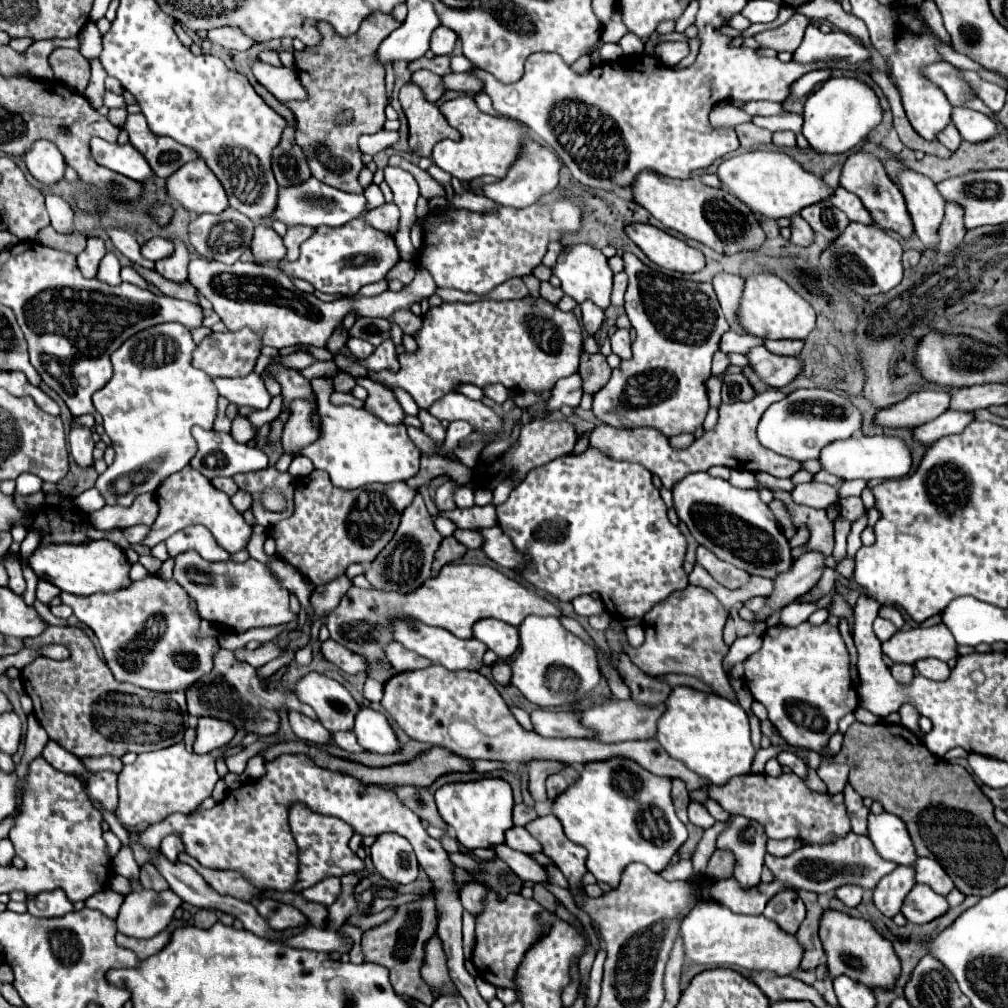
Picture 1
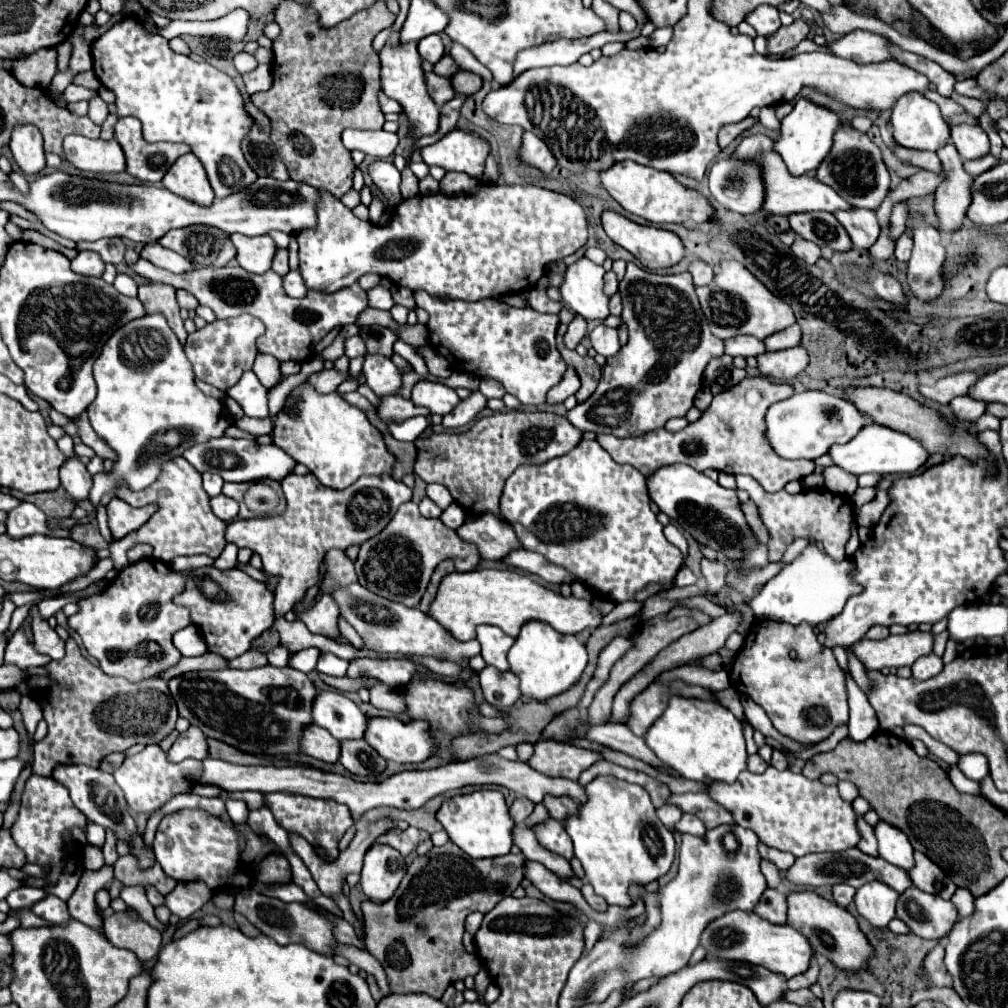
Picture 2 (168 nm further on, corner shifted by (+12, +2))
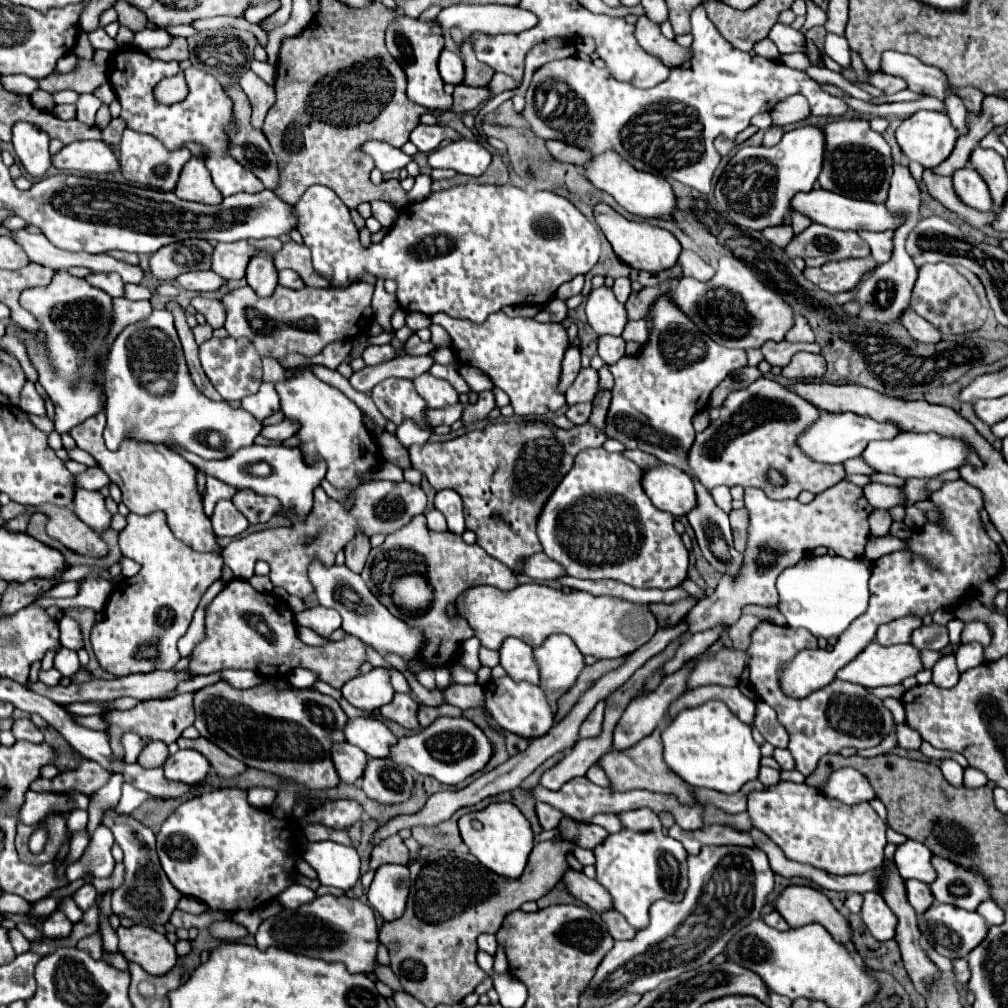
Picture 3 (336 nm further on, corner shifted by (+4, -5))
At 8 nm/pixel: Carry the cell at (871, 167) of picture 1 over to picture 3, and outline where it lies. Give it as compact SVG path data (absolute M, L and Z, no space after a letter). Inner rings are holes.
M838 119L824 125L824 165L818 177L822 189L840 193L852 199L864 199L874 203L884 203L888 197L890 177L892 177L892 157L890 145L884 137L870 129L866 119Z

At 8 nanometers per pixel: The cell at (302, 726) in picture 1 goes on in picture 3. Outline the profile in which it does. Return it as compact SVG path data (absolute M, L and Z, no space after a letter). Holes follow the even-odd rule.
M338 743L332 747L332 761L344 783L356 783L364 773L368 755L350 743Z

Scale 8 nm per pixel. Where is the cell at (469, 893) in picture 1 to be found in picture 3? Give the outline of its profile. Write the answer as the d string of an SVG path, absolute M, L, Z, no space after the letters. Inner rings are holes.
M488 933L480 935L478 937L478 947L480 947L480 951L486 951L488 955L494 957L494 953L496 953L496 937L488 935Z

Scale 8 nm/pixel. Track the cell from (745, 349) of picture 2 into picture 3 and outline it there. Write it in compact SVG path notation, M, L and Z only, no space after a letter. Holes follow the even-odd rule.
M768 341L768 343L762 345L760 351L762 351L764 359L770 365L786 367L796 353L800 353L800 351L806 351L806 353L822 353L822 347L818 343L788 343L788 341L774 343L774 341Z

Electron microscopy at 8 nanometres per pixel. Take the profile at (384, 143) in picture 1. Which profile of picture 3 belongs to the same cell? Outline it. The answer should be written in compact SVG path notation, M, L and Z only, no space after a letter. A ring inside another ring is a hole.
M368 141L362 145L362 151L368 153L376 161L376 167L382 173L400 171L412 161L412 157L408 157L402 149L396 149L388 143L382 143L382 141Z

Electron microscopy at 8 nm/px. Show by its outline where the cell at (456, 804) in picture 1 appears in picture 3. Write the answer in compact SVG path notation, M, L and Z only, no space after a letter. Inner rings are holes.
M492 803L484 811L468 813L460 819L458 827L462 833L462 841L484 867L508 879L518 879L524 873L528 855L534 847L534 833L528 819L512 803Z

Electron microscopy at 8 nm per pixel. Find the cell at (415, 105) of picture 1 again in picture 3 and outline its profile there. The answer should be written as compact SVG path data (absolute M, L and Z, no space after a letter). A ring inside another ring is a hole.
M400 13L386 29L386 47L408 75L408 99L410 101L428 109L452 107L452 97L444 93L444 81L438 73L438 57L444 49L444 37L436 21L432 25L432 21L428 23L420 19L410 19Z

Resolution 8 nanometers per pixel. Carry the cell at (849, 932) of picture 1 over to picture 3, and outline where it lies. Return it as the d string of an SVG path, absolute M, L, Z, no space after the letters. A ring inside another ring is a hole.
M790 885L772 901L772 907L786 919L790 927L820 923L842 945L846 945L852 937L844 915L840 915L830 899L814 887Z

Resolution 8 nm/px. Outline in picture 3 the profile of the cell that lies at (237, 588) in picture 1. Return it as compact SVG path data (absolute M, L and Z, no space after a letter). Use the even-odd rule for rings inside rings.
M234 579L210 603L206 611L206 637L194 647L186 673L210 675L232 667L256 669L266 677L286 677L292 669L304 667L316 673L318 681L324 681L334 689L342 689L346 681L360 675L360 665L366 661L366 645L352 635L322 647L304 645L296 635L294 613L290 613L284 601L270 593L254 591L248 581Z

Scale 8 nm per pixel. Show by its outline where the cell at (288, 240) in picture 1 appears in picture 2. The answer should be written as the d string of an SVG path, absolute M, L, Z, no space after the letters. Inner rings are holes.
M278 248L276 250L272 270L276 270L280 276L286 276L286 272L288 272L288 248Z

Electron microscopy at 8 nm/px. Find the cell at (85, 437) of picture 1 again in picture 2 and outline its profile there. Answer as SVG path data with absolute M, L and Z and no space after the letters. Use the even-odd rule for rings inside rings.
M78 456L66 458L64 466L60 468L60 484L66 488L72 500L88 498L88 490L92 486L92 476L86 466L78 460Z

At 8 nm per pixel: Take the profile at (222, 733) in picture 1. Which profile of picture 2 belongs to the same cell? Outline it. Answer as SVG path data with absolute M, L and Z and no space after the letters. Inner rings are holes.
M190 726L186 732L182 732L168 752L168 758L172 762L182 762L186 758L204 760L206 756L208 756L208 740L198 726Z

